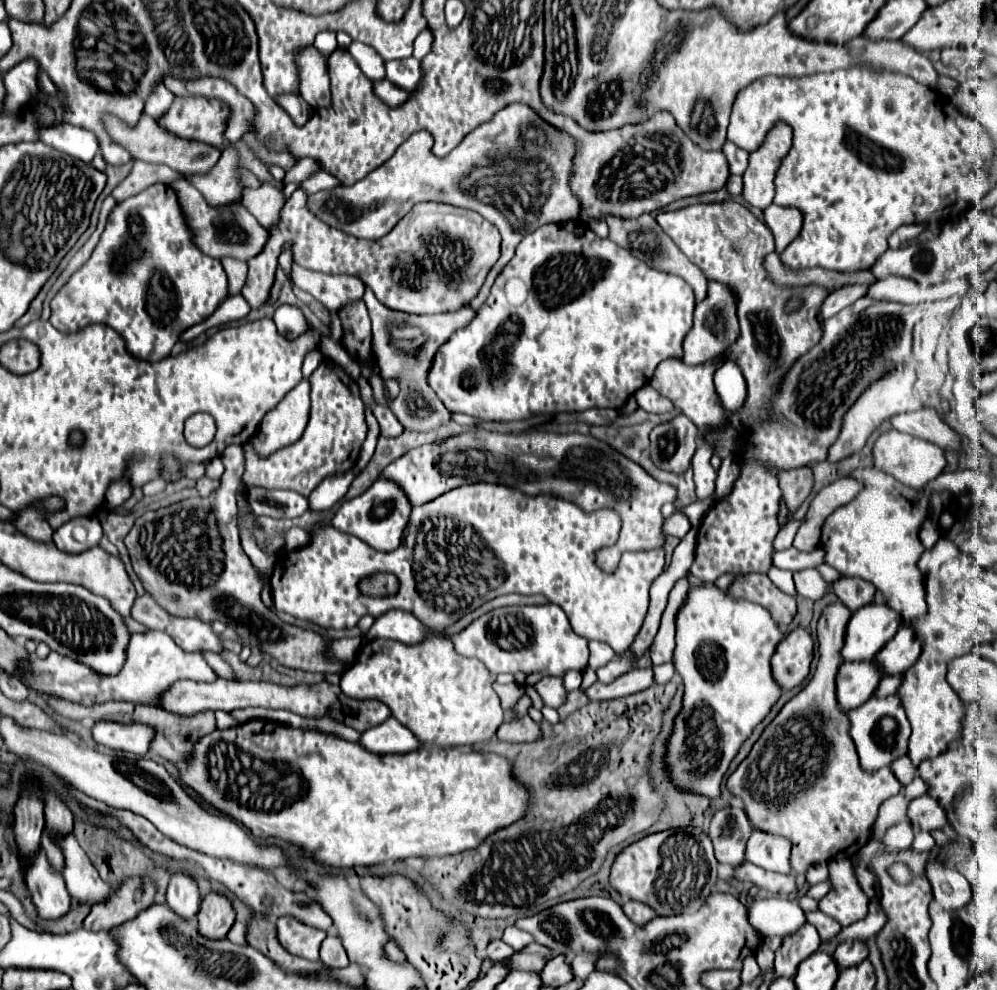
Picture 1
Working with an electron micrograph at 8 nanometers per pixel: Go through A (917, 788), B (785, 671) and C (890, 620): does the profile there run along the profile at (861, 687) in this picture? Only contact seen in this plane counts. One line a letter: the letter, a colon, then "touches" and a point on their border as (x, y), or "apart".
A: apart
B: apart
C: touches (859, 660)

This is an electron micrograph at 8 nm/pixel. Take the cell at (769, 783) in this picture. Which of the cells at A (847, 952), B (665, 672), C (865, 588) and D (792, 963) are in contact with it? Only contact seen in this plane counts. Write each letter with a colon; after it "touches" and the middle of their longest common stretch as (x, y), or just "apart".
A: apart
B: apart
C: touches (845, 605)
D: apart

